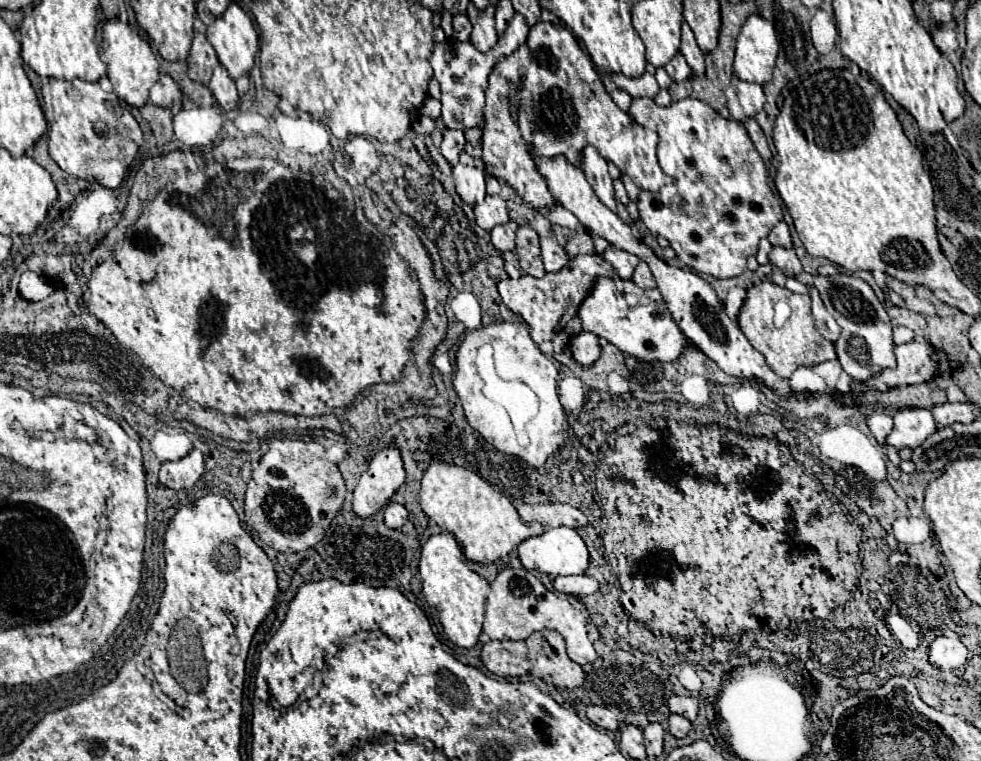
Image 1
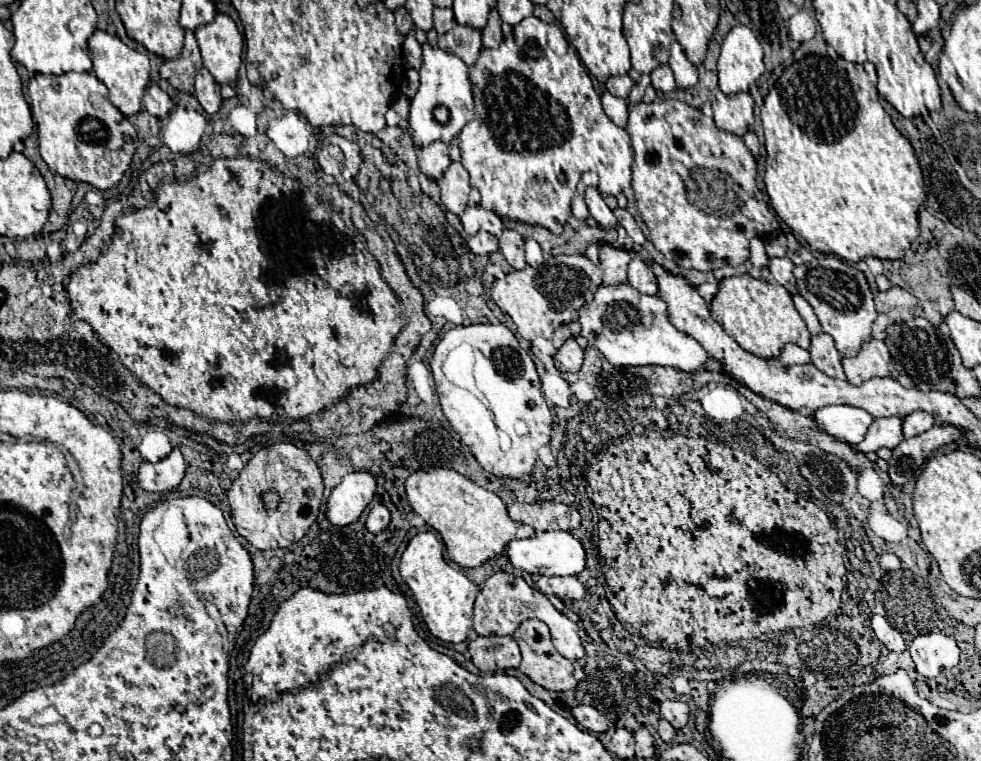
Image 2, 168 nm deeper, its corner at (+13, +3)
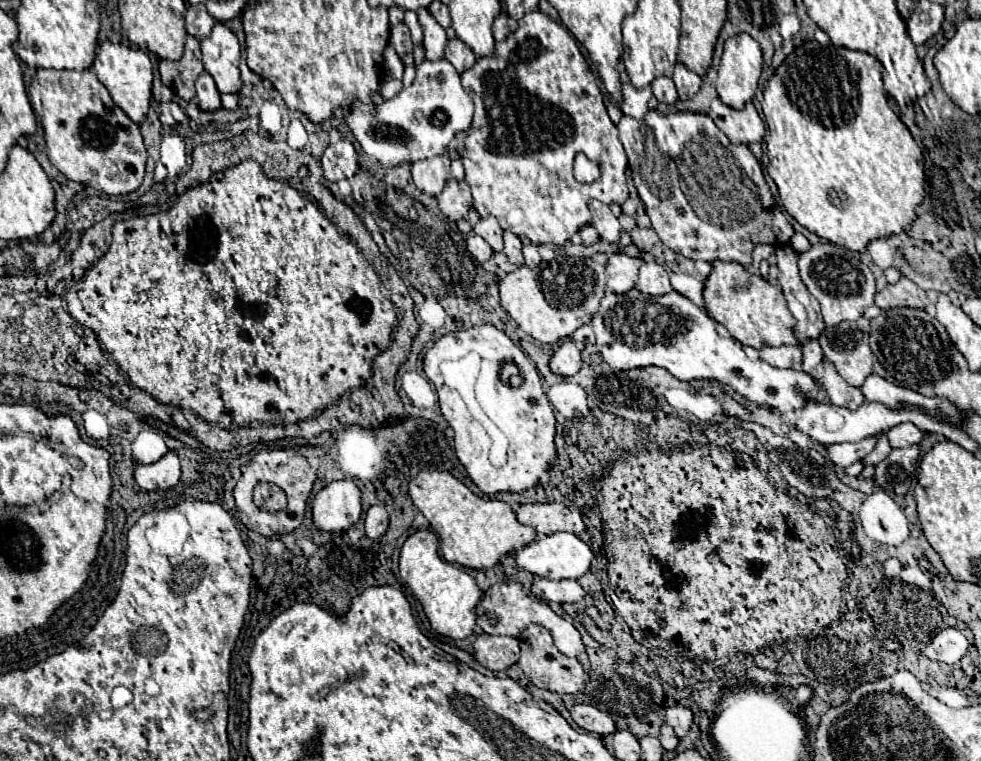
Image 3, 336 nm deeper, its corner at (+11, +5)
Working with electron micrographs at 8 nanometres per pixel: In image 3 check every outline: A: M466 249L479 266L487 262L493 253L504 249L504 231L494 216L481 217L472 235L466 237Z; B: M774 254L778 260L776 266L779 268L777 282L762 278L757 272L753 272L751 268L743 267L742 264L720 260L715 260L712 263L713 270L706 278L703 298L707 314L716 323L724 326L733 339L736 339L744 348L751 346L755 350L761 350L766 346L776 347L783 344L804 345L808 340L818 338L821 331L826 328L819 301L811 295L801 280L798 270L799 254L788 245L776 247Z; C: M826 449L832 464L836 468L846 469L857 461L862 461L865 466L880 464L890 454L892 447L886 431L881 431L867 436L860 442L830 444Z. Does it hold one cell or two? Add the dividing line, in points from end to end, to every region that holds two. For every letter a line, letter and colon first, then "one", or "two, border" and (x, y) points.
A: two, border (472, 235), (480, 235), (494, 252)
B: two, border (778, 282), (788, 310), (795, 320), (793, 329), (799, 343)
C: two, border (885, 435), (882, 434), (878, 438), (872, 450), (862, 461)

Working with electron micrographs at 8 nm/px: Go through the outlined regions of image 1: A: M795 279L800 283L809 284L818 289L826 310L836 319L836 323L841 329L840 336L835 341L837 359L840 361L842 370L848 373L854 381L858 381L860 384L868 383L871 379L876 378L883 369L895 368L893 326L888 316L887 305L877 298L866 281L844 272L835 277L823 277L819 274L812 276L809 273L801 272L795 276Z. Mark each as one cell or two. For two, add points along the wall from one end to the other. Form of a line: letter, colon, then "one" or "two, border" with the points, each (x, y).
A: one

